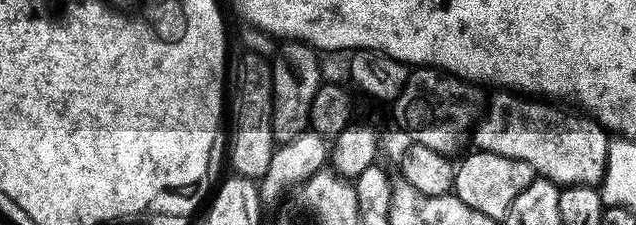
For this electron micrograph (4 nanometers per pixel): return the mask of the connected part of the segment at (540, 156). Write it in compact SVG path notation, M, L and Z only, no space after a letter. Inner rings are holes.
M497 91L493 97L493 102L488 102L486 113L481 119L475 130L475 145L477 141L476 148L482 153L494 153L495 155L507 155L507 159L523 159L523 163L531 163L534 174L538 177L546 177L549 181L554 181L559 187L568 187L571 185L589 185L592 187L597 187L602 184L605 177L605 169L608 167L608 151L611 142L611 137L606 130L602 129L596 121L592 119L584 119L585 121L580 121L577 117L560 117L557 114L558 106L553 103L542 103L537 99L526 99L524 96L518 95L513 91Z

